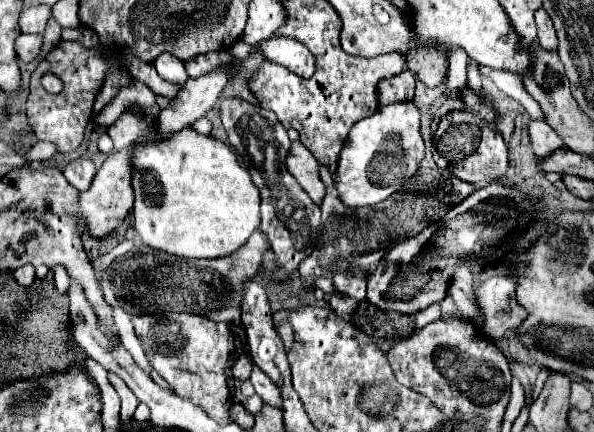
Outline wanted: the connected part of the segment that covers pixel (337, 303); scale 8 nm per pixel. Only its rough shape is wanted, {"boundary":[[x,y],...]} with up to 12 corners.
{"boundary":[[330,298],[330,306],[338,316],[350,322],[356,308],[354,298]]}

